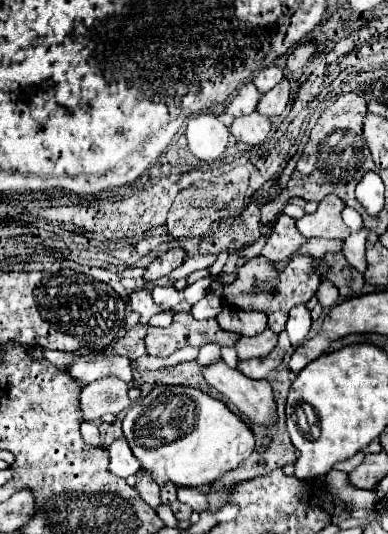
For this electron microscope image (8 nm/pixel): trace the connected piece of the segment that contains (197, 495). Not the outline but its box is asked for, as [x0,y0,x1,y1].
[177,488,207,512]

